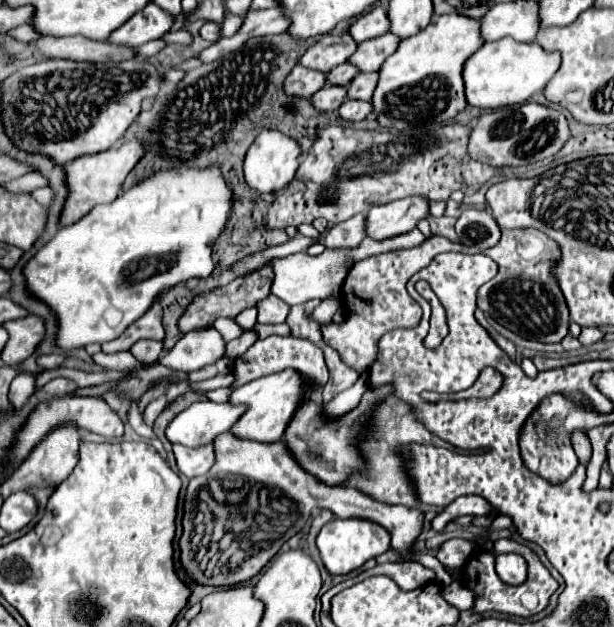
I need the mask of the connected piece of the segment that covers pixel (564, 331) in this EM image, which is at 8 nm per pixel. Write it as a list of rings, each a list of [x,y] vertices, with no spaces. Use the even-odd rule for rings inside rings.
[[[535,228],[503,230],[501,240],[483,252],[499,264],[499,272],[479,288],[477,306],[491,318],[507,320],[507,328],[523,338],[561,342],[569,334],[569,310],[553,276],[555,262],[559,262],[557,242]]]

